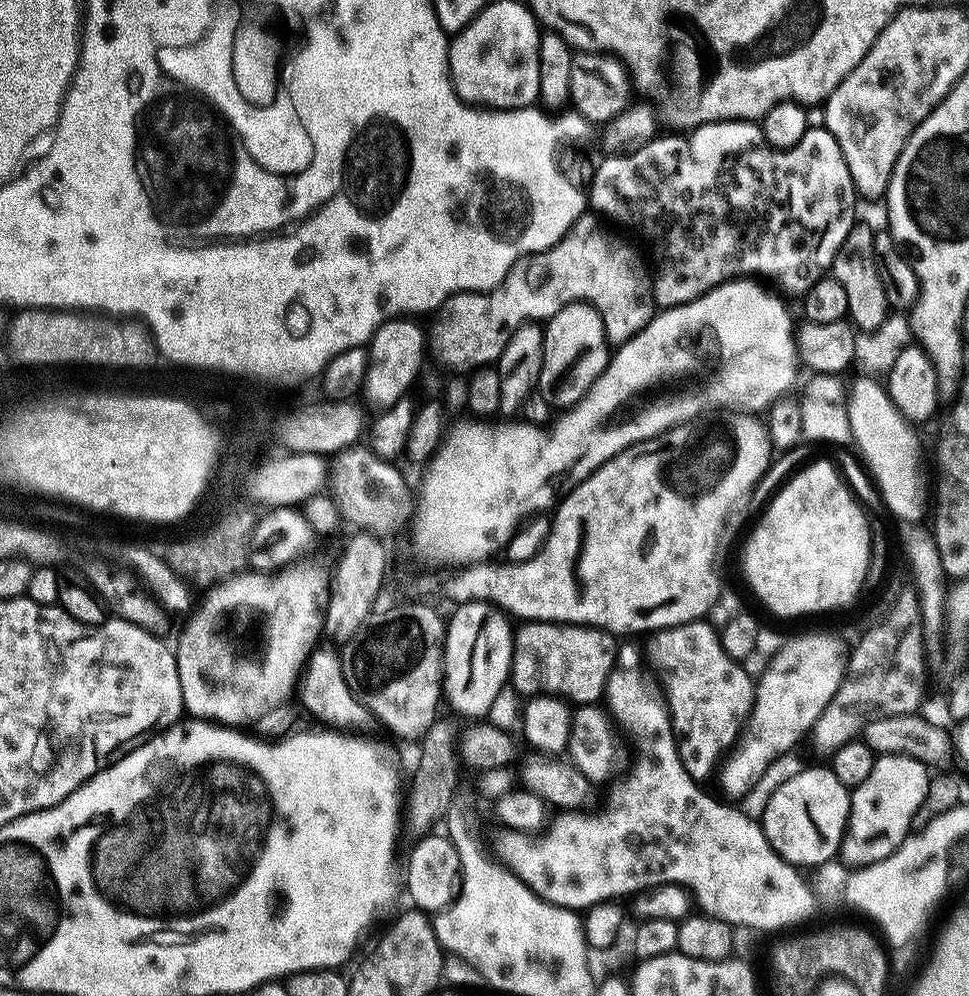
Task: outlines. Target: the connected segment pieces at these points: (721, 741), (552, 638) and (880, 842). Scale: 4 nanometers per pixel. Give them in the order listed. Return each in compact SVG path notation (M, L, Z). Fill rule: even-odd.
M704 618L691 620L685 624L674 626L673 628L665 628L657 631L654 636L654 639L656 639L656 646L654 648L657 653L656 660L660 663L661 670L664 671L664 680L662 679L662 692L666 697L668 714L672 717L672 731L676 734L676 749L678 750L680 761L686 770L686 774L688 774L692 780L697 782L704 782L704 779L706 779L712 771L713 775L713 773L721 767L722 761L725 757L729 755L730 749L740 739L745 725L748 722L748 716L752 713L752 698L754 695L753 677L748 677L748 672L743 668L745 666L743 663L733 660L732 657L726 654L726 650L722 650L719 633L715 627L712 629L711 626L707 624L708 622L709 621Z
M547 620L521 623L512 638L511 685L520 694L555 694L576 706L597 703L616 667L617 647L617 637L602 628Z
M877 755L874 770L870 770L870 775L857 788L851 789L852 805L848 811L844 841L840 844L839 859L858 869L882 862L894 854L913 831L912 819L926 798L929 779L929 765L913 756Z

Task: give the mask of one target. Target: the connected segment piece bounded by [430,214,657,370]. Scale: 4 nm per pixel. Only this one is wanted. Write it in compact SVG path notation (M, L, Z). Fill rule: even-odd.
M599 215L579 216L554 246L517 260L497 288L485 293L458 292L445 300L435 313L436 329L430 332L437 358L452 370L495 365L502 350L506 350L506 342L524 324L546 322L560 308L581 302L589 304L602 318L604 335L613 345L637 336L657 311L652 296L654 276L643 254L607 226Z

